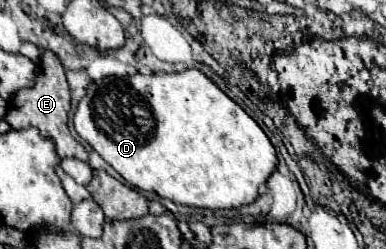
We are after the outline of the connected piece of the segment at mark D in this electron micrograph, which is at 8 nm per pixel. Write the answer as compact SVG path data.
M197 68L173 74L135 74L91 82L85 98L75 110L73 126L77 134L131 186L153 190L161 198L169 198L183 206L223 210L251 204L269 174L277 168L277 154L267 134L239 104L225 96L219 86Z

